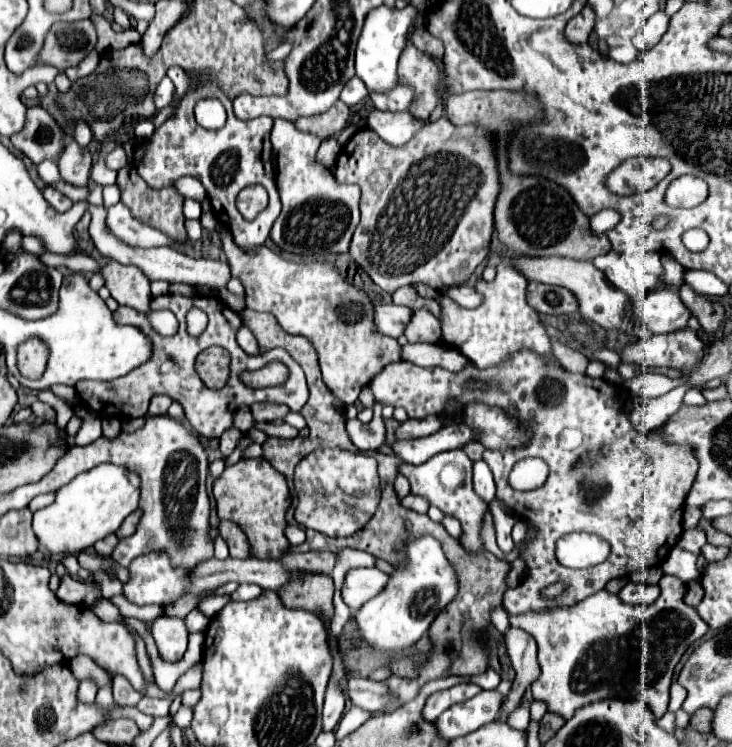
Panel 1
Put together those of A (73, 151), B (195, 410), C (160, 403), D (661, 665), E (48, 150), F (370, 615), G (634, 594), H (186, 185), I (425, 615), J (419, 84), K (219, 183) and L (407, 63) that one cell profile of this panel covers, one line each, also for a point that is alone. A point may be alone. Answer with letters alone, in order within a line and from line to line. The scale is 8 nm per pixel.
A
B
C
D
E
F I
G
H
J L
K

